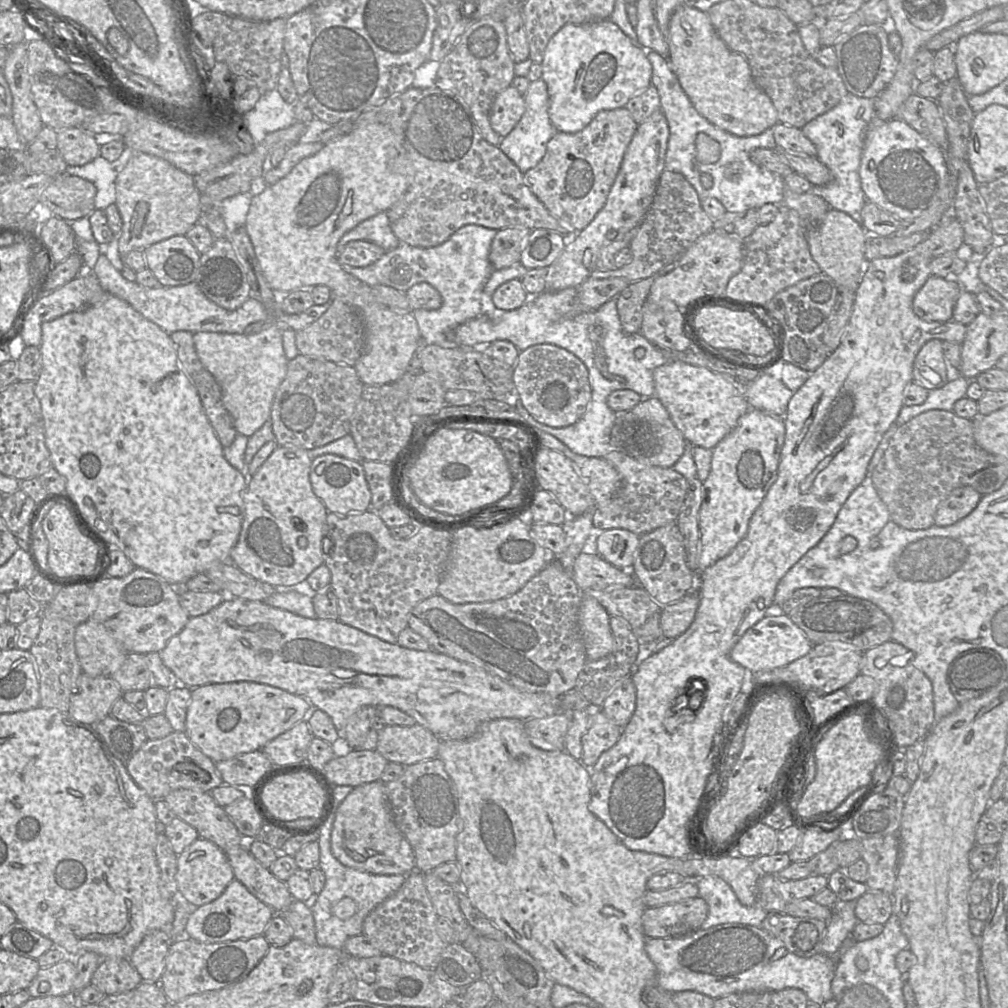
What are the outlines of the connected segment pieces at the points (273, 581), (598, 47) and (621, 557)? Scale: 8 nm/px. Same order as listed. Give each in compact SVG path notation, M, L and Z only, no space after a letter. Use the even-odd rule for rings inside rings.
M279 446L262 464L258 471L250 476L250 481L248 483L248 486L246 487L246 490L244 491L244 518L242 521L242 527L238 541L231 549L229 561L236 565L245 574L261 582L266 582L276 588L286 588L286 586L293 586L297 584L303 584L306 587L306 579L308 578L308 576L325 562L325 548L327 548L327 544L325 545L324 543L325 540L328 539L328 526L326 520L328 511L323 502L314 494L312 490L310 482L310 467L312 461L313 460L311 460L307 454L307 450L303 448L299 448L296 446ZM301 536L307 538L308 543L305 548L300 548L298 546L297 540Z
M610 19L563 26L549 40L541 67L541 79L547 85L550 99L550 120L556 131L570 134L583 130L602 110L624 108L633 96L651 85L652 78L652 66L646 51L634 45L621 28Z
M625 529L604 530L597 539L597 554L616 568L631 567L639 537Z

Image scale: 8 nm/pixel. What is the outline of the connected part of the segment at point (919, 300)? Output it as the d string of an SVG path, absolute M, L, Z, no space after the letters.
M930 275L913 298L913 311L924 321L952 320L953 309L962 286L955 278Z

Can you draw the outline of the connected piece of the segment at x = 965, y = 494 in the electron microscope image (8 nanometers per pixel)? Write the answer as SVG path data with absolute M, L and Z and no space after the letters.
M970 486L953 490L939 505L934 525L938 527L951 526L967 517L978 505L982 495Z

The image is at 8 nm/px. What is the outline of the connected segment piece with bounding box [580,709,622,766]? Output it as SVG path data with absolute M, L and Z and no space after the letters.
M593 709L590 724L582 736L582 760L585 766L594 766L601 754L612 748L621 736L622 728L611 721L602 709Z

